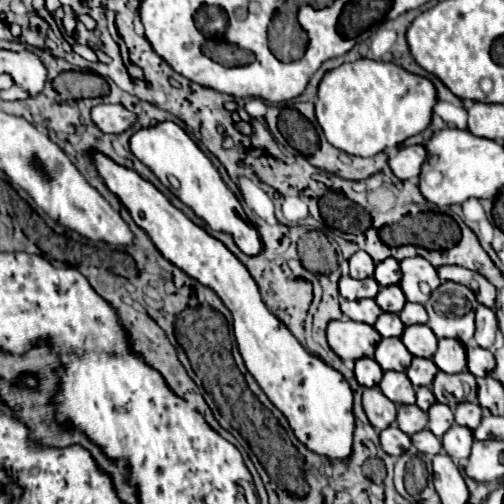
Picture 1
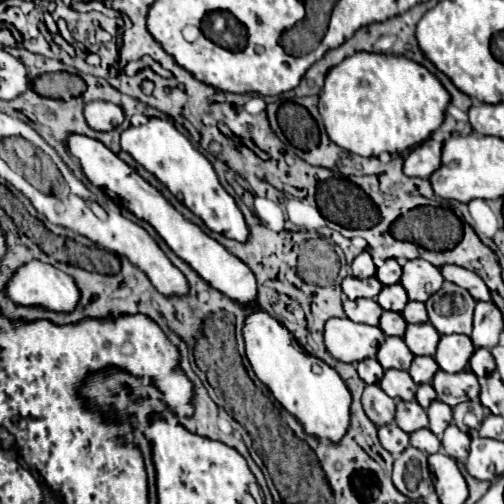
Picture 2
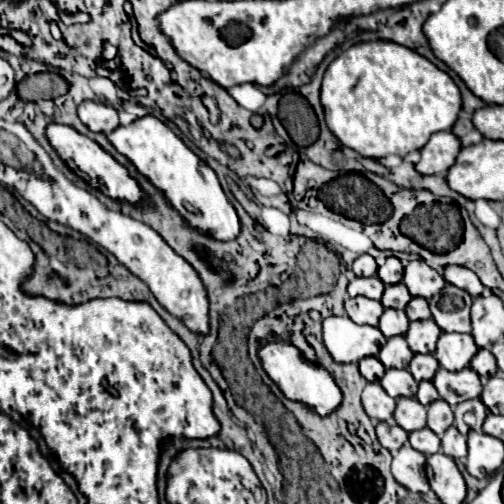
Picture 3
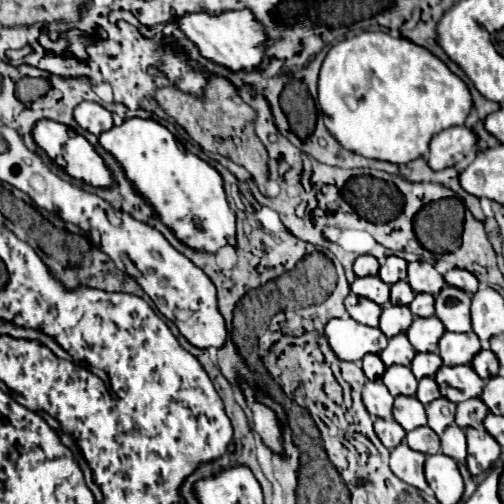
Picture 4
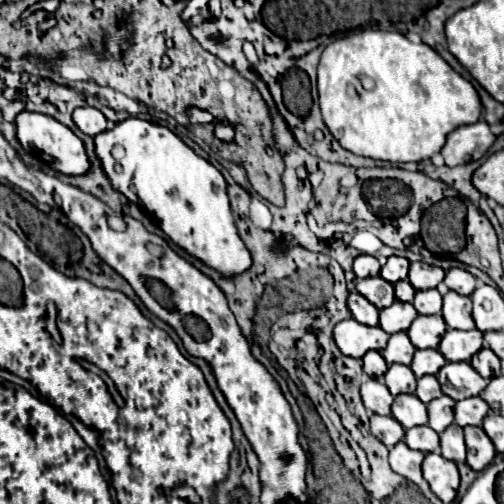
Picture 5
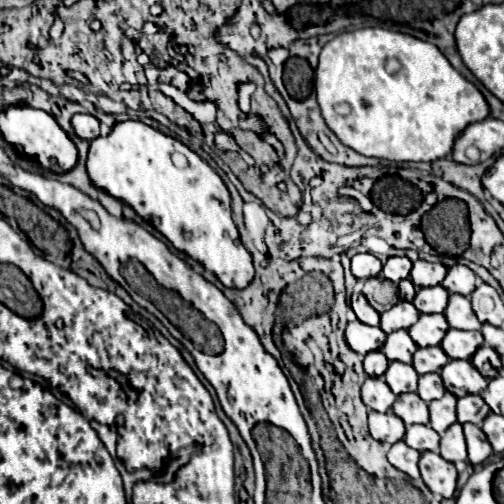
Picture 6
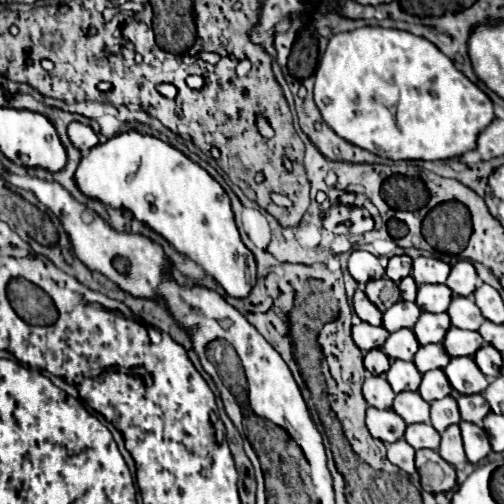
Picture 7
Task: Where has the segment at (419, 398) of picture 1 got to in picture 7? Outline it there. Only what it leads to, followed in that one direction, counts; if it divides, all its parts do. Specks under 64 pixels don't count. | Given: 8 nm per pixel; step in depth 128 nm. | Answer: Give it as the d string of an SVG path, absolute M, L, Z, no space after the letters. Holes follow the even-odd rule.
M432 370L422 376L422 384L418 388L418 394L426 402L432 402L432 400L444 398L448 394L454 394L454 388L448 384L448 378L444 376L442 370Z

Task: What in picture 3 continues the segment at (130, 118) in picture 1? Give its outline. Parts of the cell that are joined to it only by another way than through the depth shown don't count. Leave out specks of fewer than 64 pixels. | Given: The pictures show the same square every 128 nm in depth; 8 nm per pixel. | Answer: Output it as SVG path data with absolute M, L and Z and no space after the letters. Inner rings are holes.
M94 100L82 102L78 106L78 116L92 132L110 134L114 128L120 126L118 112L112 106L106 106L106 104L94 102Z

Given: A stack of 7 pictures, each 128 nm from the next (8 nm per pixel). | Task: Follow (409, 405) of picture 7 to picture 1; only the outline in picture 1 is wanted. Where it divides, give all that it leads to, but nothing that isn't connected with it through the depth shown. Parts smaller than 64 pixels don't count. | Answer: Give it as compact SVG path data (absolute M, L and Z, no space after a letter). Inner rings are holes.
M398 406L398 428L412 436L428 426L428 414L420 412L418 406Z

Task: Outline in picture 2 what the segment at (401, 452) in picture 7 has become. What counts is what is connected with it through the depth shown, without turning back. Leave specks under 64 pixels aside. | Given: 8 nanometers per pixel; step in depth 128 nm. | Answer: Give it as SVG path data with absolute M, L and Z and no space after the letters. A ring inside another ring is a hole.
M408 446L394 462L392 482L404 496L412 500L426 498L428 494L432 494L434 486L432 486L432 474L428 468L428 454Z

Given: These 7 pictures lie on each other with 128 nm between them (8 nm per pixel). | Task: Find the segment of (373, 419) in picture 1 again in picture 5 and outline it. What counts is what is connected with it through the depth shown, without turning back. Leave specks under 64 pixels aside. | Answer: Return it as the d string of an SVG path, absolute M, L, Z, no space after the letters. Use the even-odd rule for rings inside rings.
M370 378L368 382L362 384L362 402L370 412L380 416L390 416L390 406L394 402L394 396L388 392L386 384Z

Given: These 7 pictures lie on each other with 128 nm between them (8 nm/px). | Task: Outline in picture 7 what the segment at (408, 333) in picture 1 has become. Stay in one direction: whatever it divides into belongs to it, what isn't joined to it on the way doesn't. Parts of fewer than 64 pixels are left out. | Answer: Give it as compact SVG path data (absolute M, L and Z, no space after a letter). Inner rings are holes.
M422 312L420 320L412 328L412 332L416 334L416 340L424 346L424 344L432 344L432 342L442 342L444 340L444 334L448 332L450 326L452 324L450 324L448 314Z

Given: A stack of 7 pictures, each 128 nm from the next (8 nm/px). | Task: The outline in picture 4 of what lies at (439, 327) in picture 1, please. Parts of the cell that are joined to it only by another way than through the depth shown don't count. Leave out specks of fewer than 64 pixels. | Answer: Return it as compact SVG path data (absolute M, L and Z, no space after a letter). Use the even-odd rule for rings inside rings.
M444 286L436 294L436 316L448 332L470 332L470 296L454 286Z

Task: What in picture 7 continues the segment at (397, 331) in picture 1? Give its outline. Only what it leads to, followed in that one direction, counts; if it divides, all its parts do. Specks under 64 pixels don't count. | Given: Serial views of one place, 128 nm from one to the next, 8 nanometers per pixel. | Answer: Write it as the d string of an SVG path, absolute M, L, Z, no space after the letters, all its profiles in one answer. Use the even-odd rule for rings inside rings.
M396 302L392 308L384 312L384 328L388 332L396 332L400 328L414 328L420 318L420 308L414 302Z

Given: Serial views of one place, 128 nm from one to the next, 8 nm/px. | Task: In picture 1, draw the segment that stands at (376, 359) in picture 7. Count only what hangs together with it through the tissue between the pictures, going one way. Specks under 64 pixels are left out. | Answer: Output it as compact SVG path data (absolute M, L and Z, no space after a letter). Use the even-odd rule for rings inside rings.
M360 358L360 360L356 360L354 372L356 372L358 384L366 386L366 388L378 386L378 382L382 380L382 368L372 358Z

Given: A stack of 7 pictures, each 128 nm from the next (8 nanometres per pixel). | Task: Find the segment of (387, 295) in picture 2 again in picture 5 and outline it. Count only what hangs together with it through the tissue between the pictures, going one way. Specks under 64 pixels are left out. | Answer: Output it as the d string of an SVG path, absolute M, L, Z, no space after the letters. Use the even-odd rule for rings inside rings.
M402 280L402 282L396 282L394 284L394 292L396 292L396 298L400 302L412 302L414 300L414 294L416 290L412 288L412 284L408 280Z

